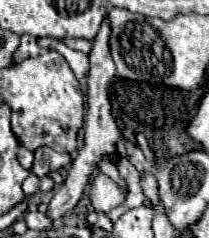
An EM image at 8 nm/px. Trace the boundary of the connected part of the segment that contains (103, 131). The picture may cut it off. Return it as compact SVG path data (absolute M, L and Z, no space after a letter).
M106 17L106 21L102 21L100 25L100 31L94 39L94 47L90 51L90 75L88 75L88 115L86 115L86 141L84 141L84 147L80 149L78 157L72 161L72 167L68 171L68 177L64 181L64 185L58 189L58 193L54 193L52 201L48 203L48 211L46 211L46 217L50 217L50 221L56 221L58 217L62 217L64 213L72 211L76 207L76 203L80 201L82 197L82 191L84 191L84 185L88 183L94 167L98 165L100 157L106 155L106 153L114 153L116 151L116 143L118 143L118 125L112 117L112 111L110 111L110 83L116 79L116 67L114 67L114 61L110 57L110 21Z

